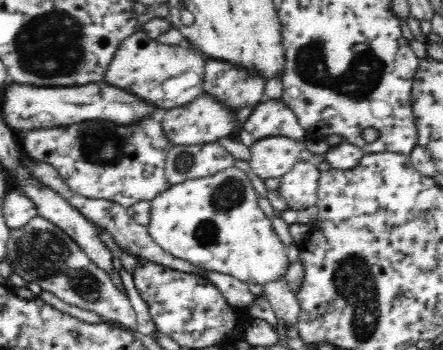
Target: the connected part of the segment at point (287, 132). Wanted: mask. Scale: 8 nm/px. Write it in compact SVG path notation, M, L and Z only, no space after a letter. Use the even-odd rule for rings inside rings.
M273 99L259 102L253 107L237 136L247 147L265 137L288 137L303 144L310 142L305 128L301 127L293 111L282 100Z

